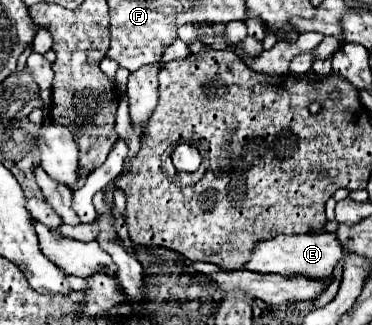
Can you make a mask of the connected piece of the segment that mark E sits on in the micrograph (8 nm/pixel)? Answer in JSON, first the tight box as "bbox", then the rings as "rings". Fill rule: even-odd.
{"bbox":[245,232,341,278],"rings":[[[333,232],[323,234],[299,234],[299,236],[275,236],[267,242],[259,242],[253,258],[245,266],[251,272],[261,274],[281,274],[281,276],[311,276],[311,278],[325,278],[331,276],[341,254],[341,244]]]}

